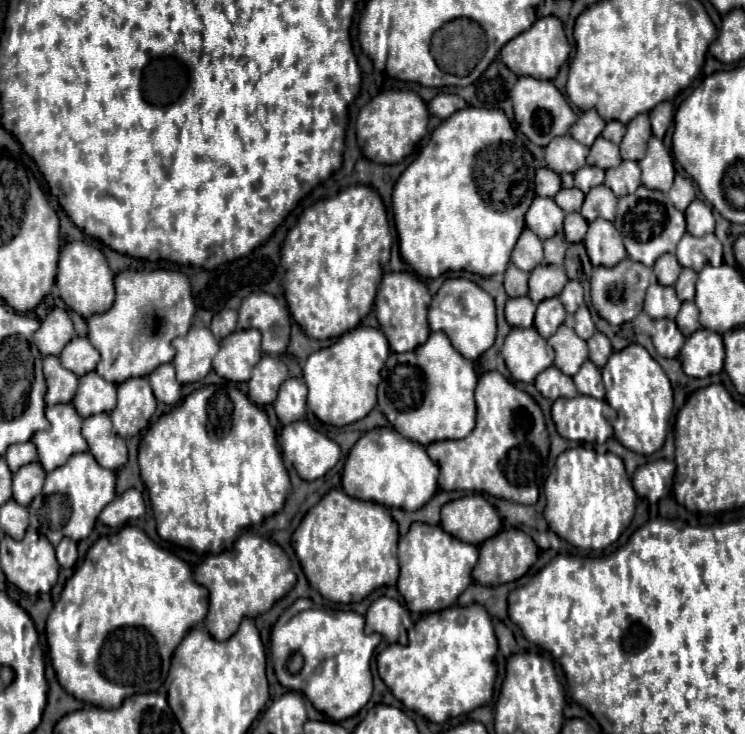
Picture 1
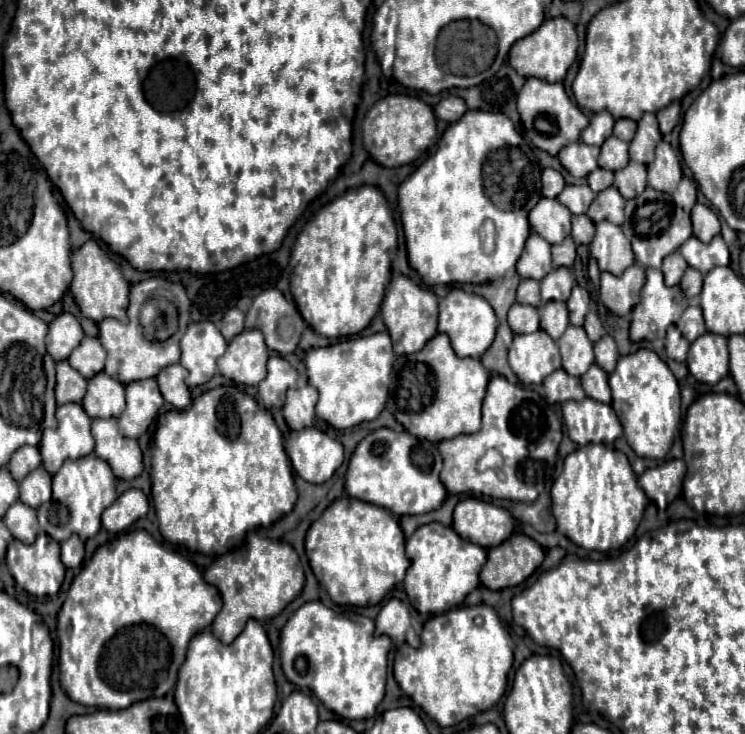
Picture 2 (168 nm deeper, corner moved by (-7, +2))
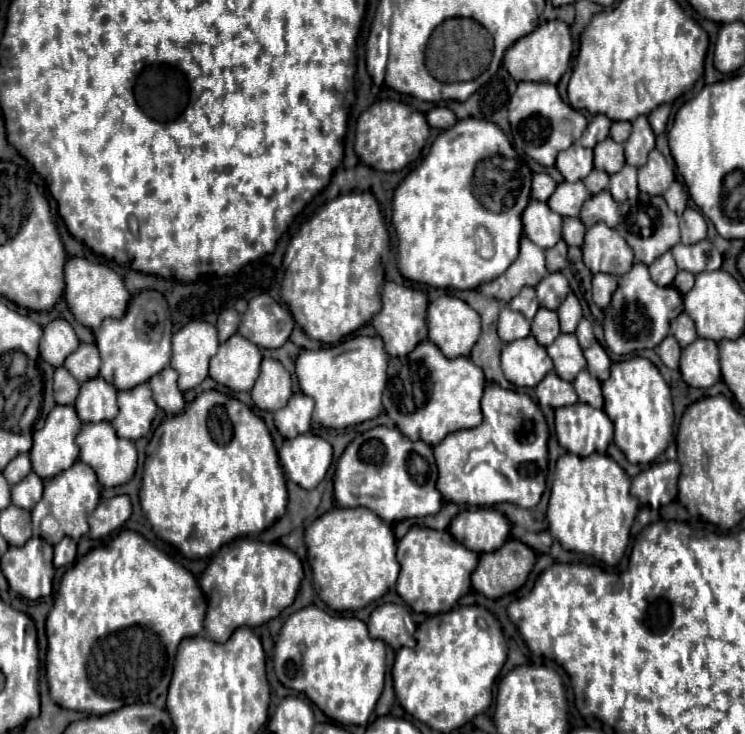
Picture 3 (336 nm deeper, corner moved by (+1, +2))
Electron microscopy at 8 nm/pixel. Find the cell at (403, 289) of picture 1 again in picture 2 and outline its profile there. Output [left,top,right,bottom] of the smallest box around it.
[381,276,437,354]

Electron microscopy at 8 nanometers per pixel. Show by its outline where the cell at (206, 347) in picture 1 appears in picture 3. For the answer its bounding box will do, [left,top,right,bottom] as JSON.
[171,320,217,390]

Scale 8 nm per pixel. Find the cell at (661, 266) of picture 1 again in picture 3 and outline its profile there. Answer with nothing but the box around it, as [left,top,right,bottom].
[649,252,677,286]

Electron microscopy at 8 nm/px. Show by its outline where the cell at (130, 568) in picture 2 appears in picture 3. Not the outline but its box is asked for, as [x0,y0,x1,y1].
[47,530,207,714]

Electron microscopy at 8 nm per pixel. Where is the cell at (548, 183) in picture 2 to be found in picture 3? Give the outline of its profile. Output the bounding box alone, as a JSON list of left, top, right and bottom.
[531,172,555,202]

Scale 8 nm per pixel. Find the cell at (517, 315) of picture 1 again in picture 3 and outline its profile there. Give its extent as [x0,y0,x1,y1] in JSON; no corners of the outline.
[497,306,529,342]

